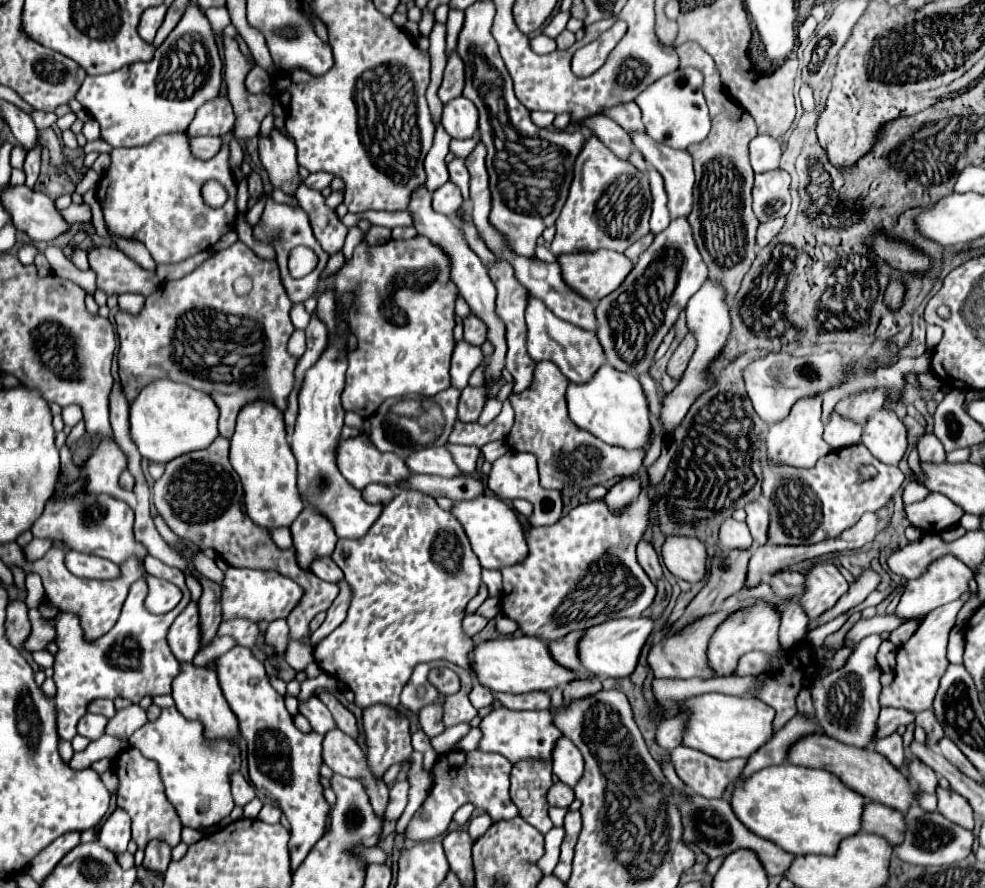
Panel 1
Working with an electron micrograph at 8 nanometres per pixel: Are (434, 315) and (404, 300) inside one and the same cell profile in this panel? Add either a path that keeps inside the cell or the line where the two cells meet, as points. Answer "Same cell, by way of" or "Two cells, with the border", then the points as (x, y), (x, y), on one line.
Same cell, by way of (420, 302)

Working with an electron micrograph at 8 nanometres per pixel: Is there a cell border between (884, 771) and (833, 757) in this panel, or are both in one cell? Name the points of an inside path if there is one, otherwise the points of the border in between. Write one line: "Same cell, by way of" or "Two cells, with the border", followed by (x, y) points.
Same cell, by way of (858, 761)

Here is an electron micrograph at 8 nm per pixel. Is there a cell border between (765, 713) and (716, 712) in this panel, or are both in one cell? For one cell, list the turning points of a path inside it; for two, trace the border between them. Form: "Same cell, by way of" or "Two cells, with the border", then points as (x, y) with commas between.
Same cell, by way of (740, 720)

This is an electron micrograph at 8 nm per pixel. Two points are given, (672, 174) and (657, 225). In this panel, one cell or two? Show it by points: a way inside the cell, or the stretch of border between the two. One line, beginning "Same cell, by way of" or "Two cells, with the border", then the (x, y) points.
Two cells, with the border (649, 167), (656, 169), (663, 178), (664, 188), (668, 195), (668, 210), (672, 220)

